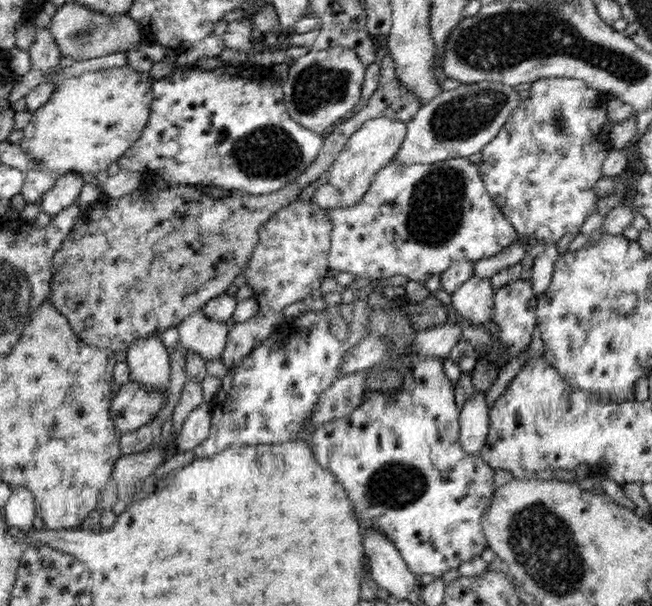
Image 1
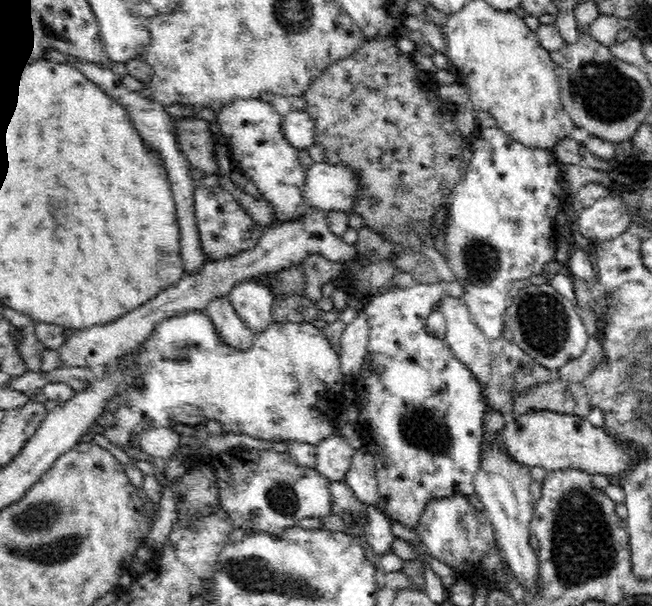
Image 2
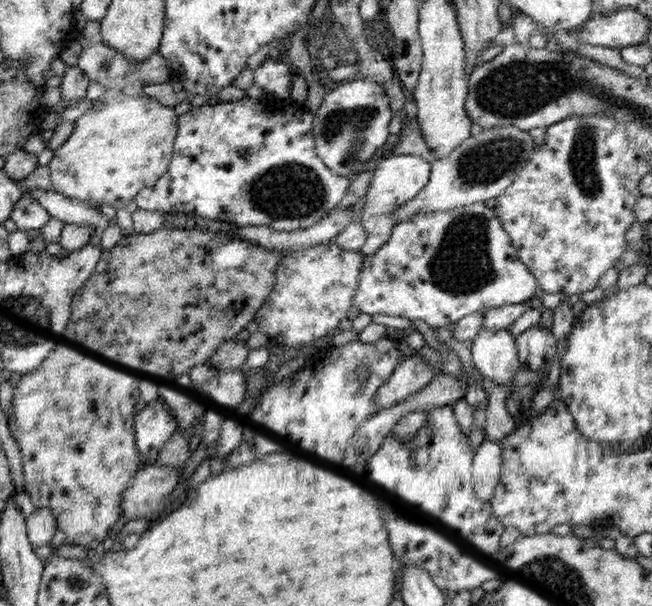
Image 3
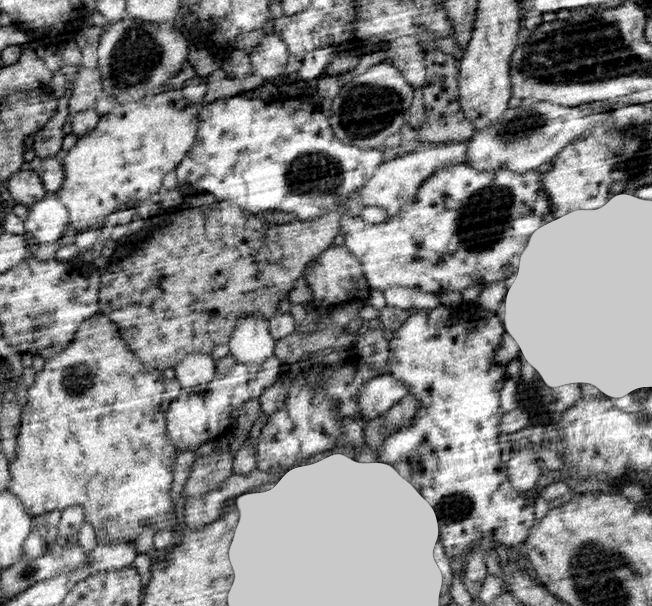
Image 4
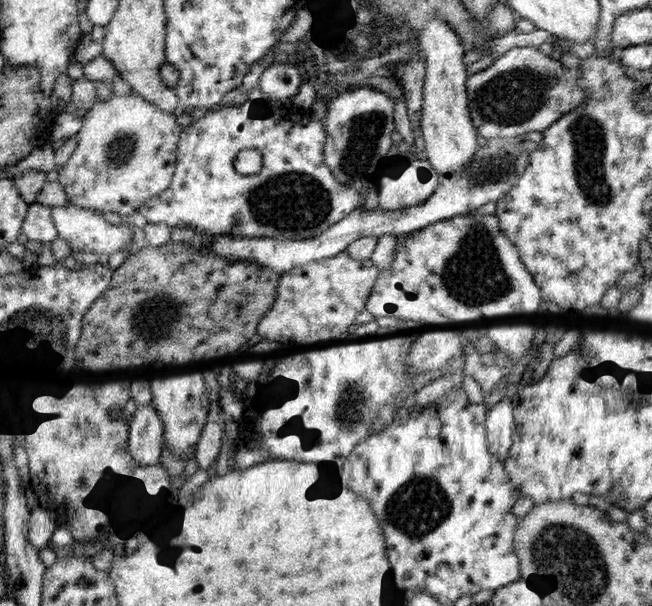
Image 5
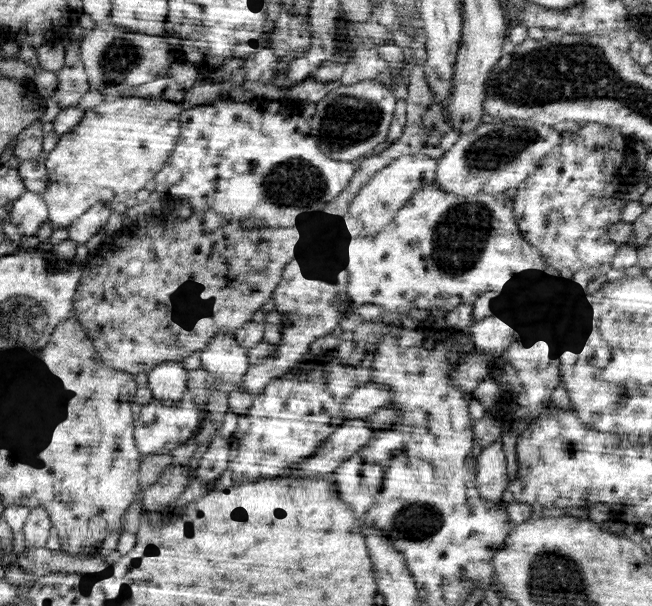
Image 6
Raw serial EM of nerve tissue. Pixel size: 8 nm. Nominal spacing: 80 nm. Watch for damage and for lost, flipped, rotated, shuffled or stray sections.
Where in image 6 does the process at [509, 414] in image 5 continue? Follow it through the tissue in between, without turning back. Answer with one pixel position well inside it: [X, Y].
[492, 465]

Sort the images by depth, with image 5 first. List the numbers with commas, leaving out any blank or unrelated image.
5, 3, 1, 6, 4, 2

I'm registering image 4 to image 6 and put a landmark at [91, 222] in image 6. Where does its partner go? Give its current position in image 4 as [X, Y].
[114, 221]

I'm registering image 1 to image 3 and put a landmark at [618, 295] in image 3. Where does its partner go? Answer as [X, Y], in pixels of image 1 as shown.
[598, 245]

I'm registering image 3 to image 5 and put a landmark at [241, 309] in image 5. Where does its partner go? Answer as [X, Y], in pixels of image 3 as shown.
[232, 296]

